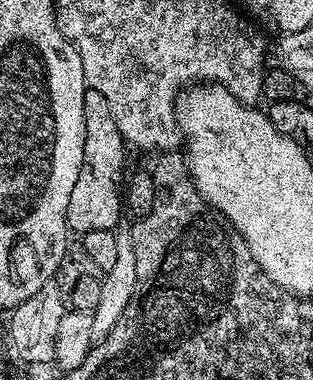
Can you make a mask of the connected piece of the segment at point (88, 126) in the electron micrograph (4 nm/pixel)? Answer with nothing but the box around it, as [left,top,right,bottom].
[66,88,128,234]

